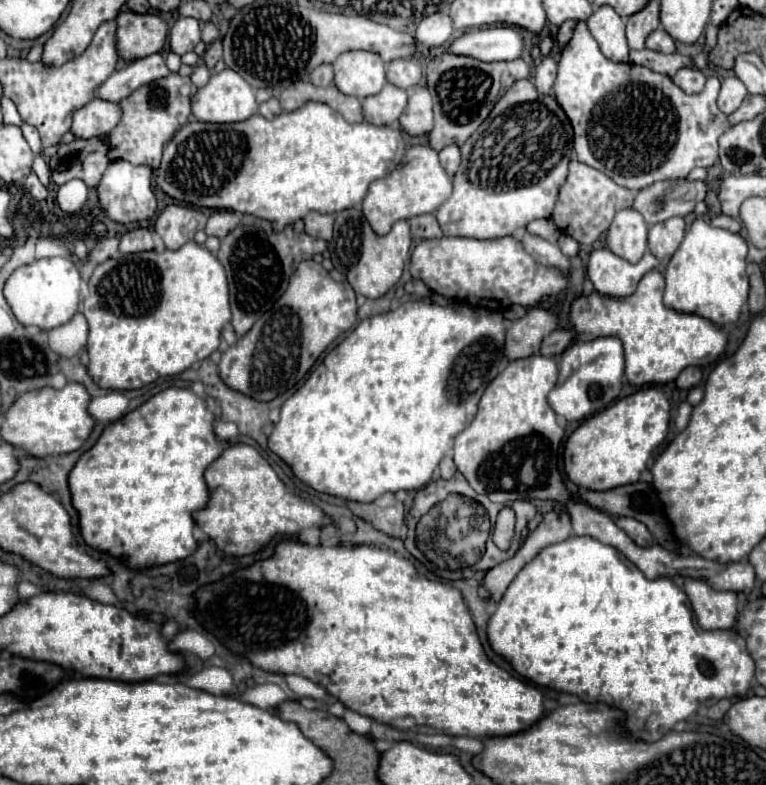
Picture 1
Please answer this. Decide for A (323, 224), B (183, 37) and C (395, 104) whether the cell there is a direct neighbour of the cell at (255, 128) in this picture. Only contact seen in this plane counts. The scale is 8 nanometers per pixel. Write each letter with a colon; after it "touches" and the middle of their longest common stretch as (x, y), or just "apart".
A: touches (319, 212)
B: apart
C: touches (379, 125)

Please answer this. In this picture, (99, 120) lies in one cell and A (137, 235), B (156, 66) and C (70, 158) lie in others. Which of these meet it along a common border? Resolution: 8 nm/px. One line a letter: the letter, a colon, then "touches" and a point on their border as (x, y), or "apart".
A: apart
B: touches (106, 100)
C: touches (88, 138)

